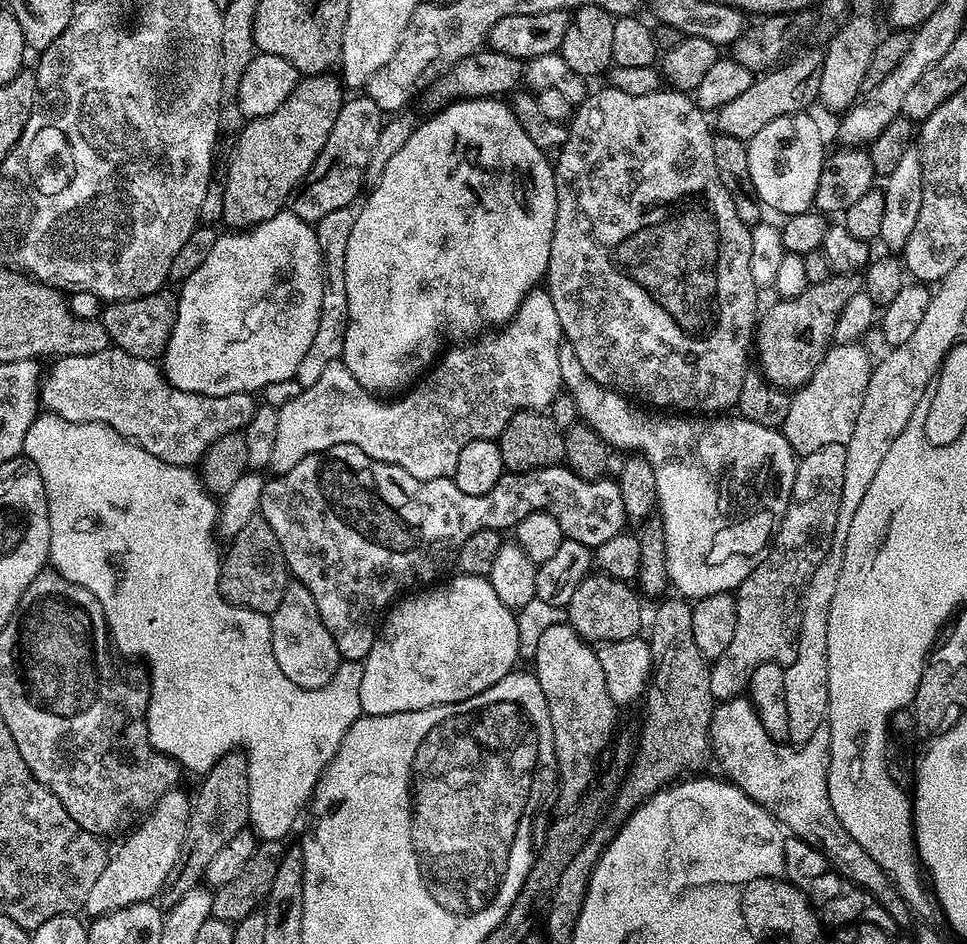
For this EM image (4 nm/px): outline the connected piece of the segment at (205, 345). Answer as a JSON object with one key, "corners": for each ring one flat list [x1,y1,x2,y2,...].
{"corners":[[285,210,274,214,274,218,270,218,266,222,255,224,253,228,232,230,227,234,229,236,217,235,214,246,211,247,210,254,206,255,206,260,202,262,202,266,198,267,198,270,195,270,179,285,174,330,170,334,170,342,164,348,162,357,164,379,178,390,190,394,202,394,203,396,221,396,222,394,238,394,239,392,256,394,266,386,270,386,270,382,291,380,295,377,298,365,302,363,302,357,305,356,306,350,310,350,310,342,314,342,314,334,318,330,318,318,322,310,324,259,318,246,315,227,309,221,295,216,291,210]]}

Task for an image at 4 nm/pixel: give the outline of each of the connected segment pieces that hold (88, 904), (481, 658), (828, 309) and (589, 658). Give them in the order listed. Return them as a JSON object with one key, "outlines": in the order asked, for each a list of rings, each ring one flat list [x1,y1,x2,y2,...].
{"outlines":[[[169,790,160,796,156,805,143,817,144,822,117,846,116,852,114,848,109,855,102,874,94,882,94,887,90,889,90,894,86,897,83,911,89,912,89,917,95,918,122,910,126,906,155,901,163,893,164,883,166,878,170,878,170,869,174,867,174,862,178,862,178,854,182,850,182,842,186,838,186,826,191,813,192,802,189,793]],[[456,574,453,580,439,584,416,590,424,592,413,591,408,594,413,596,405,595,387,609,374,646,362,662,360,710,363,715,385,716,426,710,439,704,457,704,482,694,482,690,490,690,490,686,506,678,506,674,517,667,516,660,519,661,521,655,516,612,502,606,488,579]],[[841,272,831,274,825,281,817,284,809,284,808,289,789,300,780,298,776,305,768,313,759,317,754,329,754,360,761,364,763,375,771,380,778,388,785,390,796,390,805,384,815,368,827,354,830,345,833,343,832,335,834,326,838,320,838,314,842,312,842,306,854,298,854,294,862,291,864,286,863,275,854,272]],[[565,622,549,626,543,631,538,638,534,663,534,675,538,678,538,686,542,686,542,694,546,694,546,706,550,714,559,780,559,807,573,808,597,779,596,759,613,739,612,727,616,724,617,709,608,697,596,648,582,639,571,624]]]}

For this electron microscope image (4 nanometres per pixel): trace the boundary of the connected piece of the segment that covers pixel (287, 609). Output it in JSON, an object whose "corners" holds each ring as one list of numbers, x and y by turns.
{"corners":[[298,582,288,583,282,602,278,602,278,610,270,614,270,639,278,670,282,670,294,686,302,686,306,690,325,688,342,662,338,646,334,646,334,638,330,638,330,630,326,630,322,614,318,614,318,606,314,606,314,597,306,586]]}

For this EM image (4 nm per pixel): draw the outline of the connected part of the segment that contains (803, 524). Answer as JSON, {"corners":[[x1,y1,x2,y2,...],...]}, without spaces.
{"corners":[[845,445,822,446,799,457,790,502,776,528,776,535,768,551,760,557,758,567,735,589,734,639,726,646,726,654,711,665,713,701,739,697,749,687,751,674,763,663,787,666,794,662,800,637,801,593,815,567,826,556,834,530,838,530,845,459]]}

